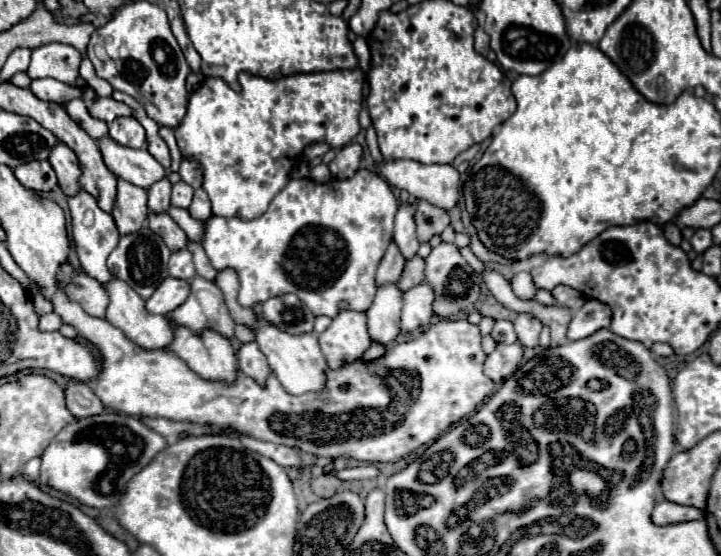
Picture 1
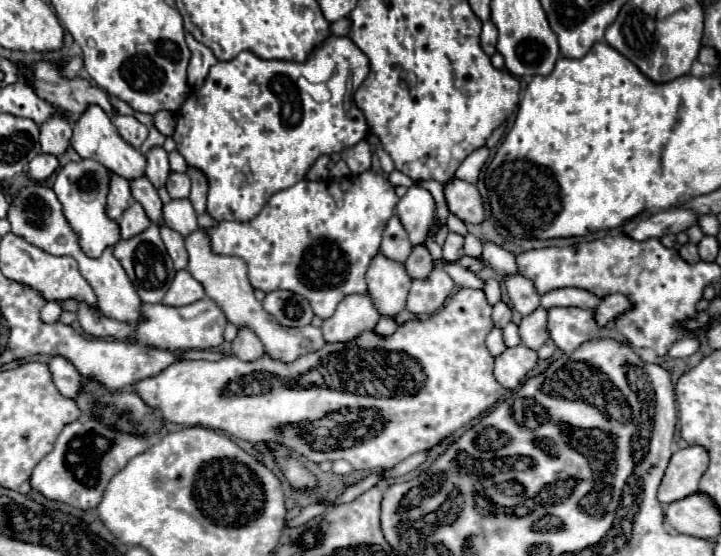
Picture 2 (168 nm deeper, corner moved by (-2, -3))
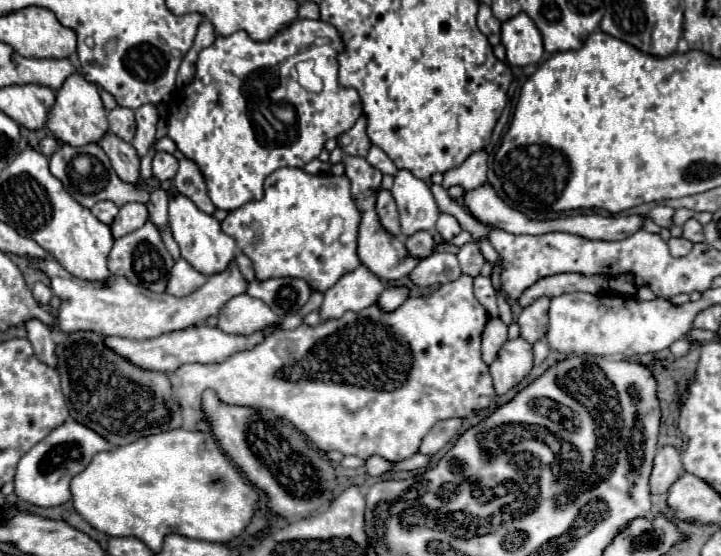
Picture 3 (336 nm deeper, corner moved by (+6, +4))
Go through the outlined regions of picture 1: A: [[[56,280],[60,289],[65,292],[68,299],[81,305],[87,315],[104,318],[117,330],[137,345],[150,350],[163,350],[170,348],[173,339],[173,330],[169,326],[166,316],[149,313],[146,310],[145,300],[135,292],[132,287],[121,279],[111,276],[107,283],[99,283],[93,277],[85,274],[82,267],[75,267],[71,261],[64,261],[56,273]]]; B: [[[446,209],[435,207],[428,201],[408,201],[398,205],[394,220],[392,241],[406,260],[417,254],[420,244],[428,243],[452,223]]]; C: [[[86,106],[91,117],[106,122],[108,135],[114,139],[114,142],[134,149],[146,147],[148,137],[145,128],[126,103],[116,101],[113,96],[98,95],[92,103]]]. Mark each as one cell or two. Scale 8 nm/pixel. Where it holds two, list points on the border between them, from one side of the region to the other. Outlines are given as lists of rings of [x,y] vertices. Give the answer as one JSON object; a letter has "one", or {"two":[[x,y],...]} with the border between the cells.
{"A":{"two":[[102,284],[102,288],[108,295],[108,304],[104,317]]},"B":{"two":[[414,201],[415,211],[413,218],[415,234],[420,243]]},"C":{"two":[[133,116],[131,114],[117,116],[106,123]]}}

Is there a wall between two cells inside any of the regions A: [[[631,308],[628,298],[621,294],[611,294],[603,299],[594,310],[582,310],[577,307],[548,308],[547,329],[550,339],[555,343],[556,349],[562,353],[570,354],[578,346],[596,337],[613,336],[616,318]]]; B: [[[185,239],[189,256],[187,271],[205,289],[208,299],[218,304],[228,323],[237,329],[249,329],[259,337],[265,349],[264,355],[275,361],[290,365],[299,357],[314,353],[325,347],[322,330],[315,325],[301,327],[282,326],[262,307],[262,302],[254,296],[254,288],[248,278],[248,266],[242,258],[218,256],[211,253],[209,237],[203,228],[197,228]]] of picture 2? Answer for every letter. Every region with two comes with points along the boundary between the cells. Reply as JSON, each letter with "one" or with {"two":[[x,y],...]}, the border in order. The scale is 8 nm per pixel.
{"A":{"two":[[594,310],[592,316],[598,328],[604,328],[612,320],[615,321]]},"B":"one"}

